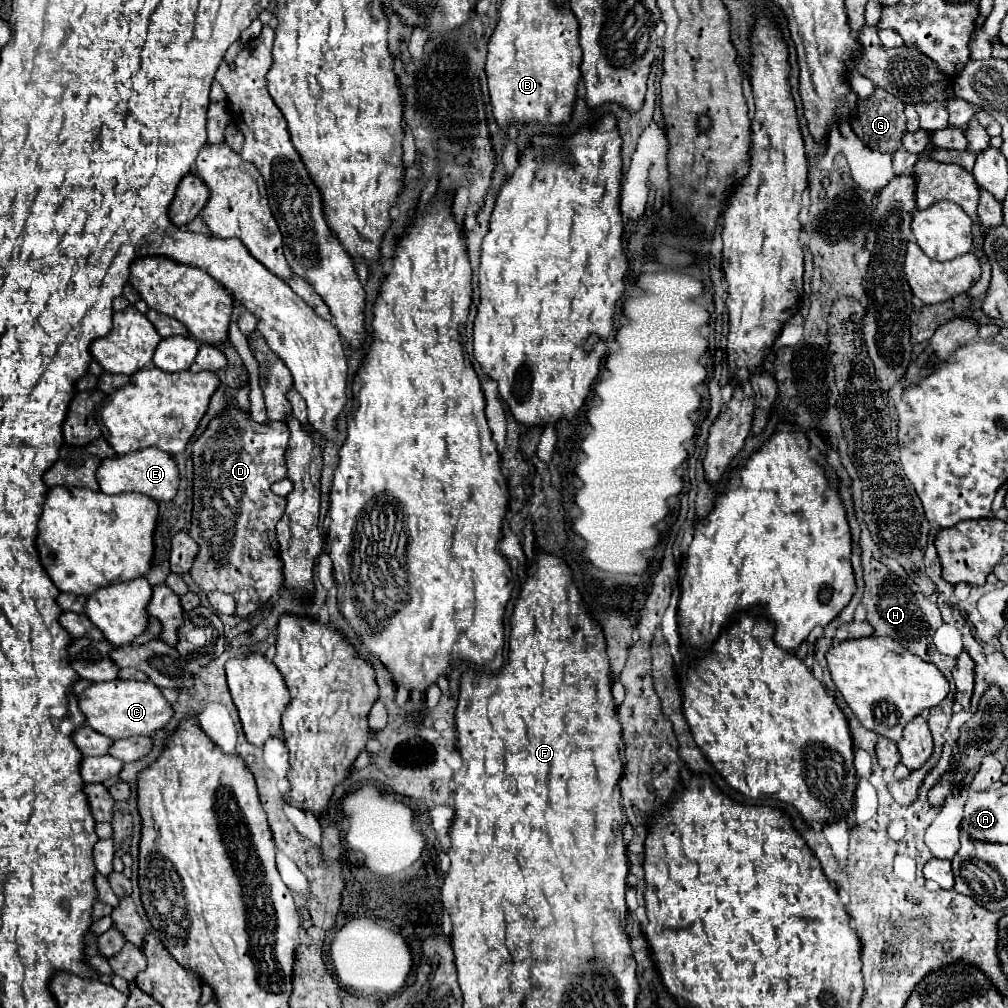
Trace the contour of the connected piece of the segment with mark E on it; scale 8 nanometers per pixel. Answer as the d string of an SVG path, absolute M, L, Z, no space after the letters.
M141 448L135 452L127 452L123 456L113 456L101 460L97 468L97 482L101 492L105 494L121 494L121 492L141 492L157 502L171 500L179 488L179 470L169 452L159 448Z

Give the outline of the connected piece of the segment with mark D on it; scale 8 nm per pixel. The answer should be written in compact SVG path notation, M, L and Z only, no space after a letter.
M231 400L227 402L225 410L211 418L207 428L203 430L203 434L197 438L197 442L193 442L191 446L191 458L193 458L193 510L191 510L191 528L189 528L189 536L199 544L199 554L193 562L193 568L191 568L191 578L193 582L205 592L213 592L213 590L219 590L219 592L225 592L225 594L231 594L235 598L235 616L241 616L241 618L247 618L249 614L253 614L261 604L265 604L271 596L275 596L283 584L283 560L279 556L279 542L277 542L277 534L275 534L275 524L277 520L283 516L285 512L285 498L283 496L277 496L273 490L271 490L271 484L277 482L277 480L283 480L287 476L287 466L285 466L285 452L287 452L287 444L289 442L289 428L285 422L273 422L273 420L267 420L265 424L259 424L255 422L249 412L241 410L241 406L237 404L237 400Z

